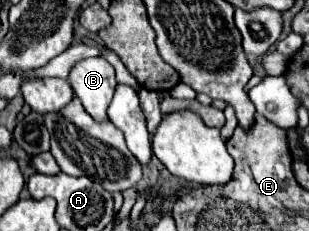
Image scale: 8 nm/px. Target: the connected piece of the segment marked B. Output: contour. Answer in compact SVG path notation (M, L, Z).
M105 58L79 60L69 72L69 84L75 96L81 100L83 108L95 118L107 118L107 106L113 98L117 80L115 70Z

